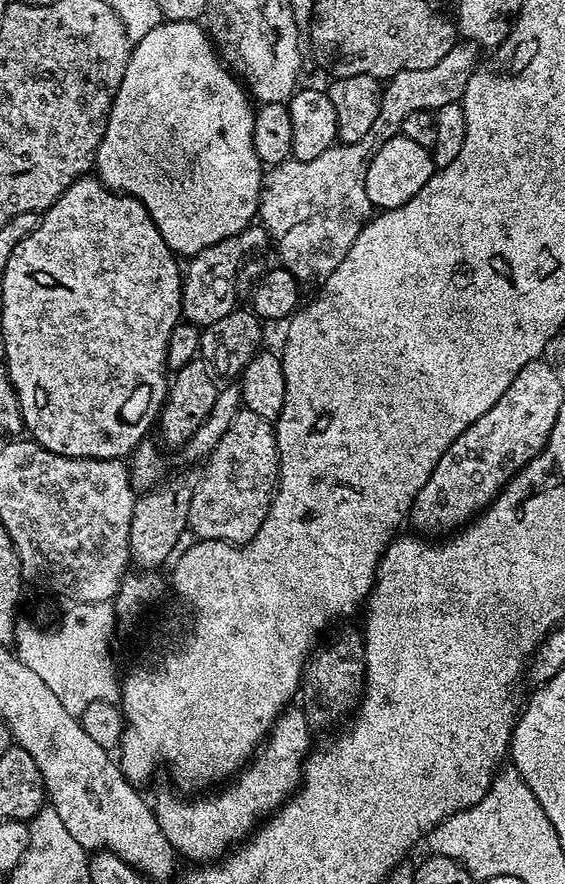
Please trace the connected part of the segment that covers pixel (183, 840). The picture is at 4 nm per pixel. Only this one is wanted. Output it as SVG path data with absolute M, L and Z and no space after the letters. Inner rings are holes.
M289 706L274 721L272 731L259 751L234 782L221 787L225 787L221 792L200 796L197 800L183 800L176 792L158 793L154 799L154 811L162 834L166 834L166 842L170 842L172 849L183 859L185 856L192 860L188 862L215 862L237 842L247 840L253 829L299 787L304 775L304 761L313 743L311 734L303 707Z

